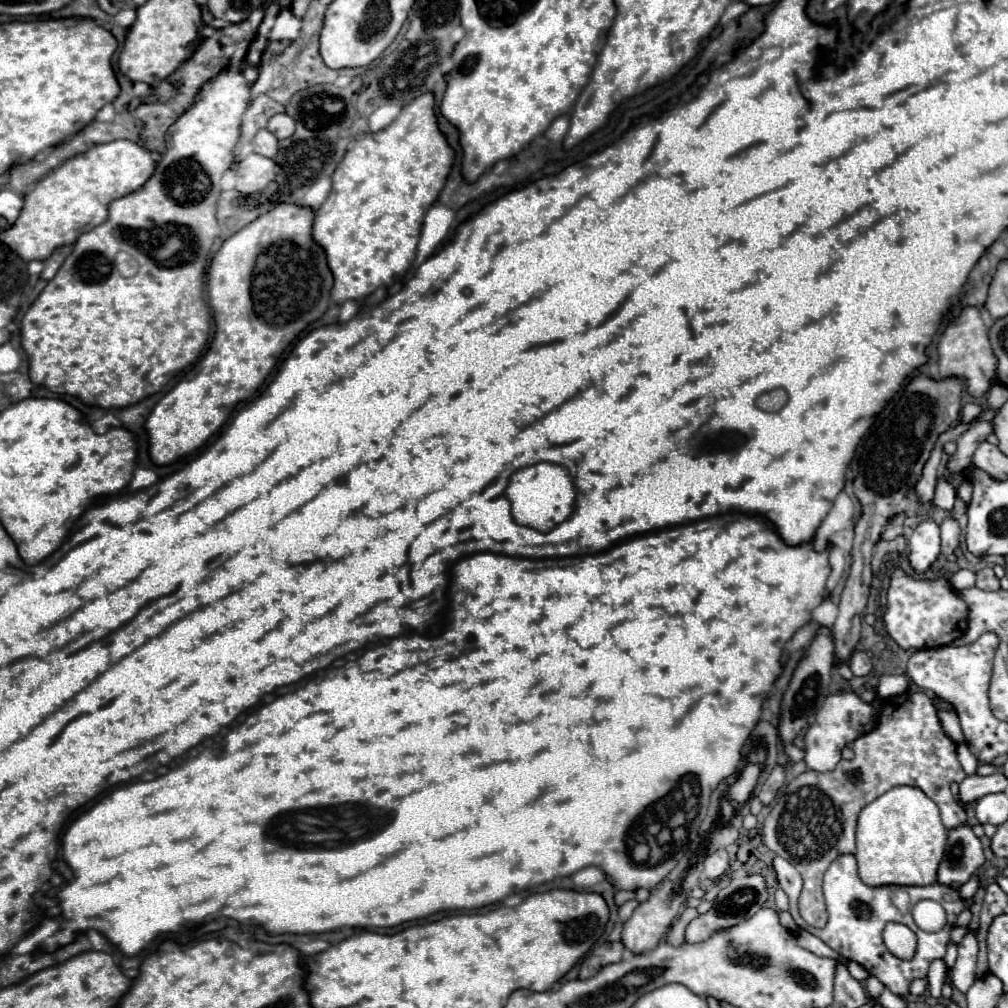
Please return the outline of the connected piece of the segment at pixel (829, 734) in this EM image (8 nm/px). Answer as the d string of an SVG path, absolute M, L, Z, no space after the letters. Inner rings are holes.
M835 692L835 694L827 694L827 698L823 700L821 708L817 710L815 722L809 726L807 734L805 734L805 764L811 770L817 772L829 772L837 766L837 762L841 760L841 748L845 744L851 744L857 736L863 734L865 726L871 722L873 716L873 702L865 702L857 692Z

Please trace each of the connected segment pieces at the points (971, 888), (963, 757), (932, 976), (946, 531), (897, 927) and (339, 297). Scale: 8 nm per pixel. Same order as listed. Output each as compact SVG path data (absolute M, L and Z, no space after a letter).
M973 876L967 884L963 884L963 886L959 888L959 898L961 898L961 900L969 900L969 898L977 892L977 888L979 888L979 880L977 880L977 876Z
M961 744L961 746L957 748L957 756L959 756L959 762L961 762L965 774L967 774L967 776L975 774L975 768L979 766L979 762L977 762L977 758L969 752L969 748L967 748L965 744Z
M939 958L939 960L931 962L931 966L929 966L929 974L927 974L927 980L929 980L929 992L931 992L931 996L941 998L941 988L943 988L945 976L947 976L945 960L943 960L943 958Z
M947 516L941 524L941 552L947 560L955 560L953 550L959 546L959 534L961 534L959 522L953 516Z
M889 922L885 926L883 938L885 938L887 950L893 956L897 956L901 960L911 960L913 958L915 948L917 948L917 940L909 926L897 922Z
M419 96L417 100L409 102L389 128L377 134L365 134L363 140L357 140L333 172L331 194L315 212L313 240L327 254L327 266L333 272L331 298L335 304L363 300L379 286L389 288L409 270L411 262L415 260L423 216L437 200L453 164L453 150L437 128L433 106L433 96Z

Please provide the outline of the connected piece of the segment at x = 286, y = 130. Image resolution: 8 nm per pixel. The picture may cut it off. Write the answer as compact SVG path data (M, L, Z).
M275 114L269 124L267 124L267 130L271 134L275 134L279 140L285 140L289 136L293 136L295 132L295 120L289 116L289 114Z

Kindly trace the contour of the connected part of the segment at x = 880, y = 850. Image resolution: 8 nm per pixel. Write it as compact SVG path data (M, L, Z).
M895 786L883 796L867 804L859 814L856 828L855 858L859 876L869 886L903 884L903 886L927 886L937 880L937 866L943 858L947 844L947 828L941 822L937 804L915 786Z

